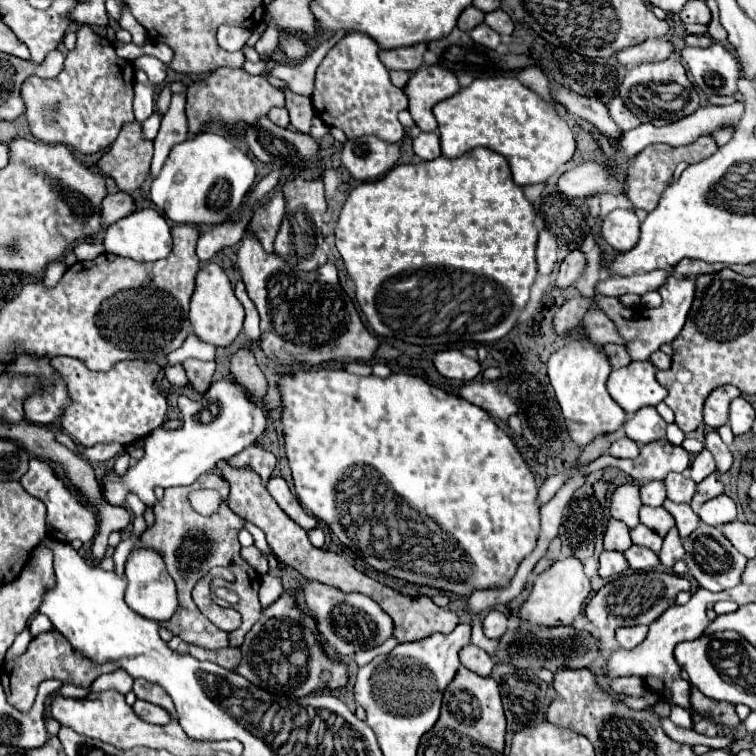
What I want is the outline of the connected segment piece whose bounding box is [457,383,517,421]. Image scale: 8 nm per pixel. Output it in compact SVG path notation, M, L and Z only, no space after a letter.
M467 383L459 389L457 395L479 405L501 421L507 421L509 415L517 413L517 405L513 403L513 399L501 393L493 383Z

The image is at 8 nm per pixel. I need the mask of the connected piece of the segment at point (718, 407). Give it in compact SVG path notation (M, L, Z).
M723 385L723 387L717 387L715 391L711 391L705 401L705 411L703 411L705 425L709 425L713 429L725 425L729 419L729 403L739 395L741 395L739 389L733 385Z

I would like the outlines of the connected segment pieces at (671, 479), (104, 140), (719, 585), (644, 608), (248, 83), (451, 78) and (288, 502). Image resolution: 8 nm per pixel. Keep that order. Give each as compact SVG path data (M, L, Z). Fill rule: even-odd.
M669 473L665 477L665 485L667 485L667 497L673 503L689 503L697 489L697 485L691 481L687 473Z
M89 25L77 27L77 47L67 55L63 71L53 79L29 77L23 83L21 97L27 107L25 117L31 135L49 145L67 145L77 153L91 155L107 149L119 135L125 123L135 121L133 117L133 85L135 67L131 61L121 59L115 47L101 35L97 35ZM57 105L55 125L47 125L41 107Z
M703 521L699 523L699 527L685 539L685 563L689 567L689 573L697 579L697 583L703 589L709 591L723 591L723 589L731 589L739 583L741 571L745 569L747 559L729 543L729 539L711 525L705 525Z
M635 571L629 575L621 575L613 581L609 581L603 589L595 593L595 597L587 603L585 615L595 625L595 631L599 635L599 649L601 651L613 651L617 647L615 641L615 629L627 627L627 625L651 625L667 607L675 603L675 597L679 591L689 591L691 583L685 577L673 575L673 573L643 573Z
M219 67L211 71L205 79L191 83L187 89L185 115L187 115L187 125L189 125L189 137L191 139L197 137L199 131L205 129L205 125L215 123L215 121L221 123L223 127L235 127L237 123L251 125L259 121L259 117L267 115L269 109L283 107L283 105L285 105L283 91L269 85L263 75L251 75L245 69Z
M439 65L417 69L405 87L409 97L409 113L417 127L421 131L437 131L433 105L453 97L459 89L457 77Z
M271 477L267 483L267 491L269 495L277 501L277 505L305 531L313 529L317 525L317 519L311 517L309 513L305 513L305 509L301 507L301 503L297 501L297 497L291 493L287 481L283 477Z

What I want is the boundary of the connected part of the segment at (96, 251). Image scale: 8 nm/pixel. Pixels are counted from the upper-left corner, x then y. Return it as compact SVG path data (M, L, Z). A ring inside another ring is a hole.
M79 243L75 249L73 249L73 253L77 255L77 259L79 261L87 261L87 259L95 259L97 255L101 255L105 249L103 249L103 245L99 245L99 243Z

